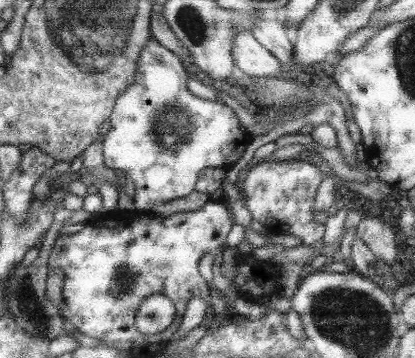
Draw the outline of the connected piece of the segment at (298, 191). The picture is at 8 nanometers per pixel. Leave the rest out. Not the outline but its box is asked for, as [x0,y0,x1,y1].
[242,160,325,245]

